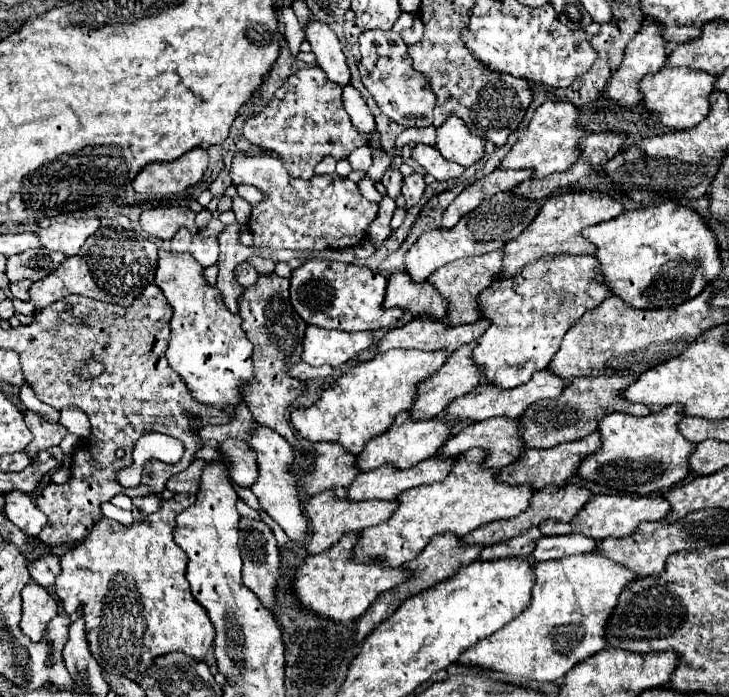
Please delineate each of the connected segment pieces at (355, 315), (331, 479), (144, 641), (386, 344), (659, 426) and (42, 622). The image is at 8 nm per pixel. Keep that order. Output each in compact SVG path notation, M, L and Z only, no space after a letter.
M306 261L298 269L294 269L290 279L290 303L294 305L294 311L308 323L322 329L338 329L338 331L374 331L382 327L394 325L402 317L402 309L386 309L384 295L386 295L386 277L368 269L358 267L352 263L338 263L338 261Z
M314 443L314 469L302 473L302 483L306 495L316 495L326 489L334 489L336 497L346 497L348 485L354 477L360 475L360 469L354 465L356 455L346 453L342 445Z
M102 517L94 531L62 559L62 573L56 577L56 599L62 603L70 623L78 619L82 609L86 621L86 641L92 657L98 661L102 671L136 679L146 673L156 657L180 651L190 655L194 661L204 661L214 641L214 629L208 615L200 609L190 593L186 581L186 553L174 543L174 519L154 521L148 517L142 523L124 527L118 521Z
M416 317L406 325L394 327L386 331L380 339L378 351L388 351L394 347L406 349L422 349L422 351L436 351L436 349L450 349L456 351L466 343L476 341L484 329L488 329L490 321L476 321L470 325L458 325L458 329L450 329L442 325L442 319L430 317Z
M678 405L664 407L648 417L626 413L606 415L598 425L598 431L602 433L602 449L580 463L578 475L598 485L606 485L608 491L616 495L650 495L670 489L674 483L690 475L688 459L696 449L692 441L686 441L686 437L678 433L680 419L682 409L678 409Z
M34 581L28 583L22 589L22 621L20 621L20 629L34 643L48 641L46 625L56 615L58 615L58 603L48 593L48 589L42 589L40 585L34 585Z

